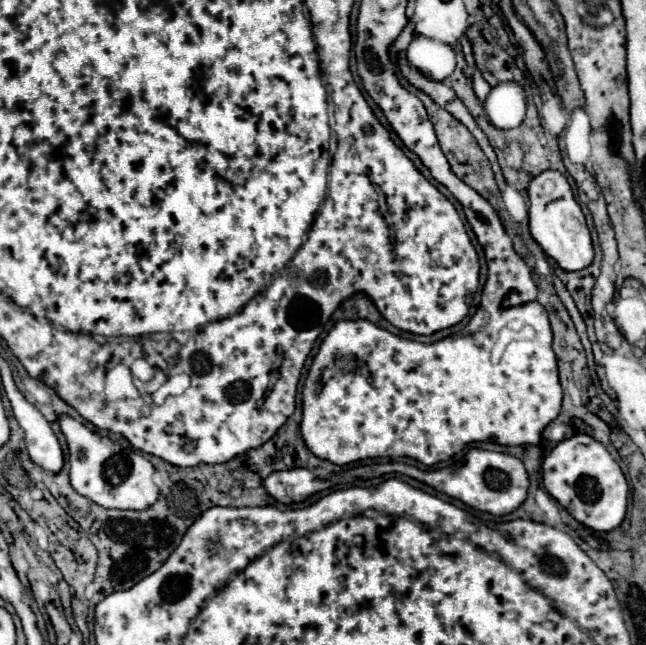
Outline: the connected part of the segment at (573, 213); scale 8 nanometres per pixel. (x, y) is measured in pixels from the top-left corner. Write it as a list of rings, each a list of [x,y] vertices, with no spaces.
[[[544,170],[540,172],[528,188],[530,196],[530,234],[540,244],[540,248],[554,258],[560,268],[564,270],[582,270],[592,264],[594,260],[594,248],[590,230],[586,224],[586,216],[582,208],[578,206],[572,188],[564,174],[558,170]]]

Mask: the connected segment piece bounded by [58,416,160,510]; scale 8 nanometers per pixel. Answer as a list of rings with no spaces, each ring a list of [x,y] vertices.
[[[60,416],[60,428],[68,440],[70,450],[70,482],[72,488],[104,508],[120,510],[144,510],[158,498],[158,486],[154,484],[154,466],[132,448],[120,448],[110,438],[100,436],[96,430],[86,428],[70,416]]]

